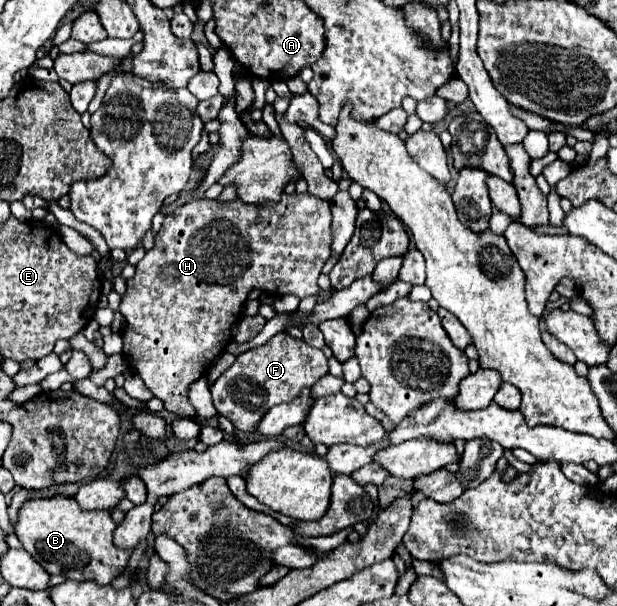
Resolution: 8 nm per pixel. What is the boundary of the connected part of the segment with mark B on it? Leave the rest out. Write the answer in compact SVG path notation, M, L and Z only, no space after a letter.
M57 494L51 498L35 498L27 502L19 512L17 538L23 548L35 556L43 566L61 566L45 568L51 574L63 574L69 580L95 580L99 586L107 586L117 574L127 566L129 552L121 552L113 546L115 522L111 520L109 510L81 510L73 496Z

